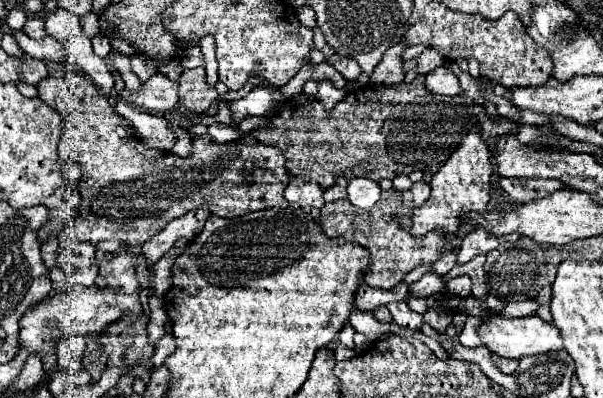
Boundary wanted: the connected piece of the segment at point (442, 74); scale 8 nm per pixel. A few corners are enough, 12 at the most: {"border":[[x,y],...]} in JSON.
{"border":[[450,68],[426,72],[432,94],[456,96],[462,92],[458,76]]}

